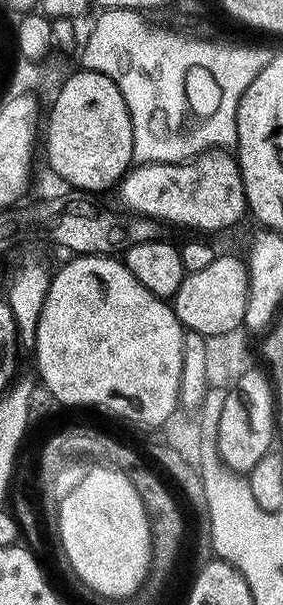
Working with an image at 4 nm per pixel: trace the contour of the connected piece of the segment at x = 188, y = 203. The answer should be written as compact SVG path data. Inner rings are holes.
M204 152L196 154L194 158L185 162L145 162L142 164L135 164L128 169L127 173L123 175L121 181L118 183L117 191L119 190L119 198L124 202L126 209L133 214L140 214L146 218L152 218L156 224L163 224L168 222L171 226L184 226L187 230L195 230L191 232L203 232L199 230L227 230L230 226L235 226L242 220L243 214L248 213L247 197L245 196L245 188L241 180L241 172L239 171L238 161L234 157L231 158L227 152Z

